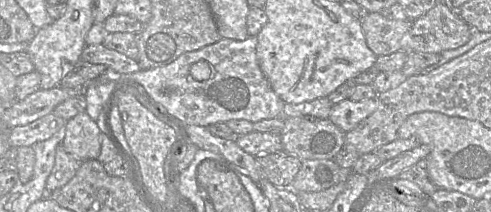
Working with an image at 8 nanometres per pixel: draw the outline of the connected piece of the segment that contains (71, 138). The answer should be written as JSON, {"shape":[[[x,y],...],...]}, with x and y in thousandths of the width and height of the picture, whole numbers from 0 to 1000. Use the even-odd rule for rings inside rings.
{"shape":[[[175,528],[134,571],[128,613],[128,703],[163,759],[200,745],[206,703],[206,618],[196,571]]]}

